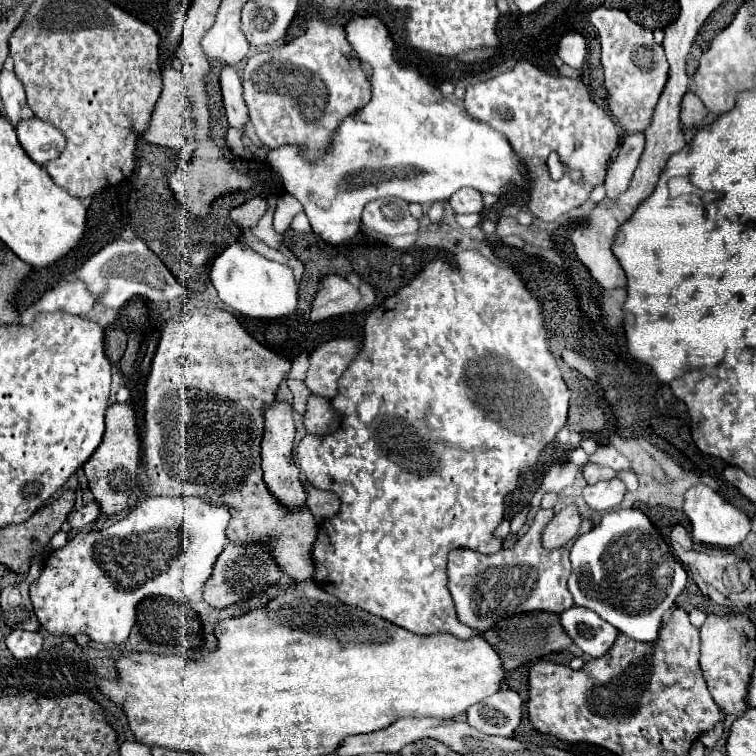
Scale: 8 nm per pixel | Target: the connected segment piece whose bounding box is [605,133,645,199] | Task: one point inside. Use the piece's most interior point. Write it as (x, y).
(621, 170)

